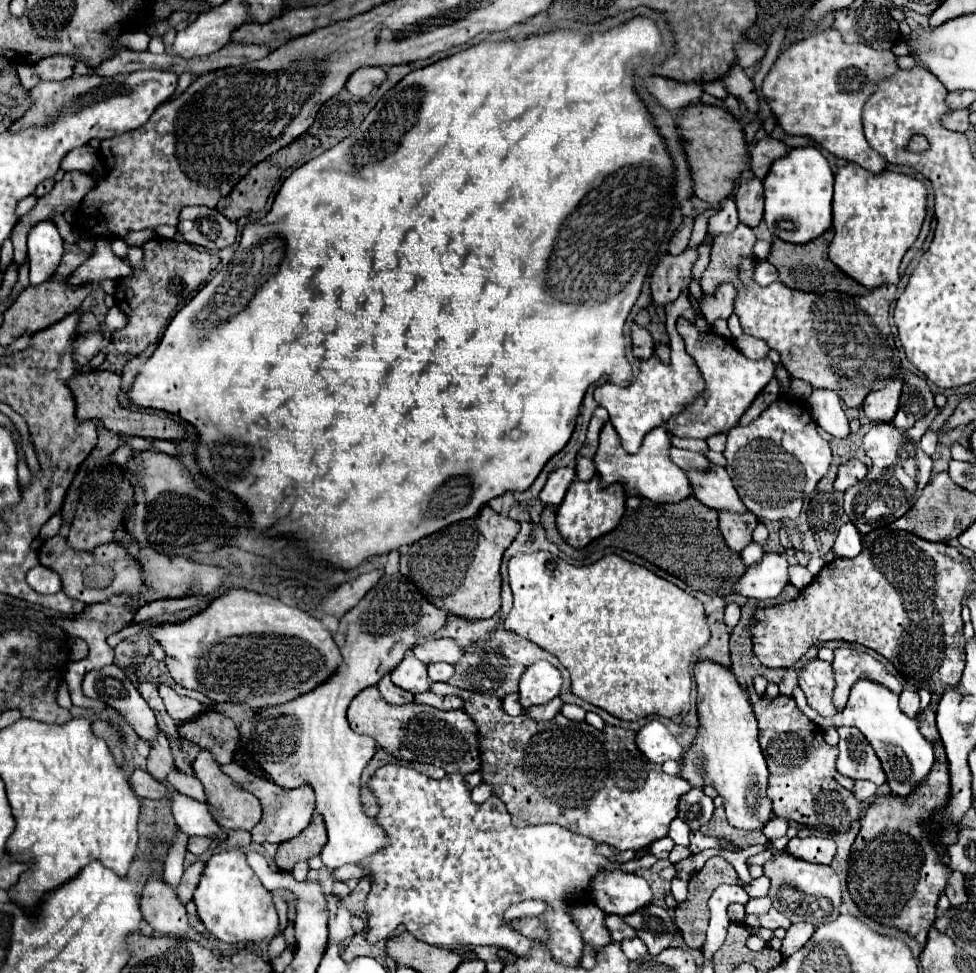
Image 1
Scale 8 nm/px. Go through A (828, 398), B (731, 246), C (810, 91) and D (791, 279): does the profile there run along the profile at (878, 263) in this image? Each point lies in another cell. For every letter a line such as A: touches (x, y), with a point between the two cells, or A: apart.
A: apart
B: touches (883, 284)
C: touches (865, 168)
D: touches (841, 269)

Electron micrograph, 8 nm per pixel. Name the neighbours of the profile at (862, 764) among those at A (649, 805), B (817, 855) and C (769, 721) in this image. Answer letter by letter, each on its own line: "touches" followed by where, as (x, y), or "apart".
A: apart
B: apart
C: touches (836, 759)

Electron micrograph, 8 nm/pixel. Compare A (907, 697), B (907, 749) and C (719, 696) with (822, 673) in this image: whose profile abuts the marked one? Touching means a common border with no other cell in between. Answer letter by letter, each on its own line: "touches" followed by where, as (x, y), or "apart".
A: apart
B: touches (815, 710)
C: apart

